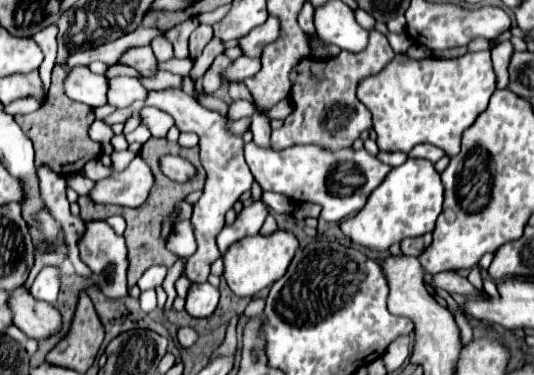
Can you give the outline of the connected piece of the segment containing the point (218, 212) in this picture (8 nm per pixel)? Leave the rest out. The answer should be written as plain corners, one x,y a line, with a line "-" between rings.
163,89
163,91
149,91
145,101
135,101
135,105
131,105
129,109
117,109
115,113
111,113
105,121
109,125
113,123
125,123
127,117
131,117
135,111
139,111
145,105
153,105
163,109
165,113
169,113
175,119
175,125
181,131
191,131
199,135
199,147
201,147
201,165
207,171
207,183
203,189
201,199
193,205
193,217
191,217
191,225
193,225
193,233
197,239
197,251
187,257
185,263
185,277
191,283
205,283
209,277
209,267
213,261
217,261
221,257
217,245
215,245
215,237
217,233
223,229
225,225
225,213
233,207
233,203
241,197
241,193
251,189
251,171
243,159
243,139
235,137
227,131
227,119
223,115
219,115
217,111
209,111
203,105
199,105
193,97
185,95
181,89

